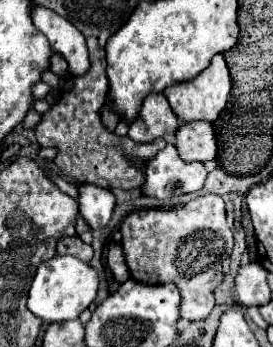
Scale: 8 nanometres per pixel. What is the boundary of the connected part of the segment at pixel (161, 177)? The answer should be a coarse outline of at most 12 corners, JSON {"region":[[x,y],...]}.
{"region":[[170,143],[148,161],[142,195],[166,199],[200,191],[202,163],[182,161]]}

